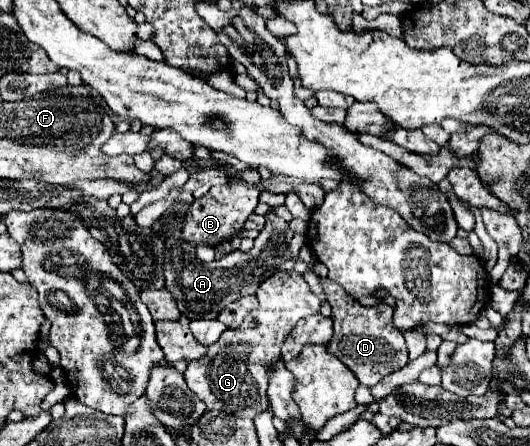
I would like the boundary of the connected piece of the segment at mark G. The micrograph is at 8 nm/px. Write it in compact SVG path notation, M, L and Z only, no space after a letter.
M287 270L287 272L277 272L273 276L269 276L265 282L261 282L261 286L255 292L259 306L255 310L251 310L247 314L247 318L243 320L243 324L239 328L227 330L219 342L215 342L213 346L209 346L205 358L193 360L189 362L187 370L183 372L183 378L187 382L187 386L191 388L191 392L195 392L205 404L207 410L223 410L227 414L235 414L239 418L255 418L259 412L269 408L269 400L267 400L267 382L271 376L269 366L277 360L281 360L281 344L285 340L285 336L293 330L293 326L309 314L317 314L321 310L321 300L311 292L309 284L303 280L303 276L295 270Z

